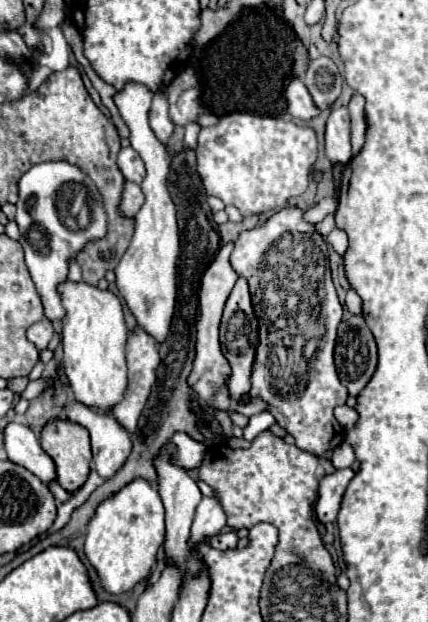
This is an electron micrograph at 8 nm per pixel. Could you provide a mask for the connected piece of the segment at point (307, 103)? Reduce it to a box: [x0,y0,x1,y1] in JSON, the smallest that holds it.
[285,79,321,123]

